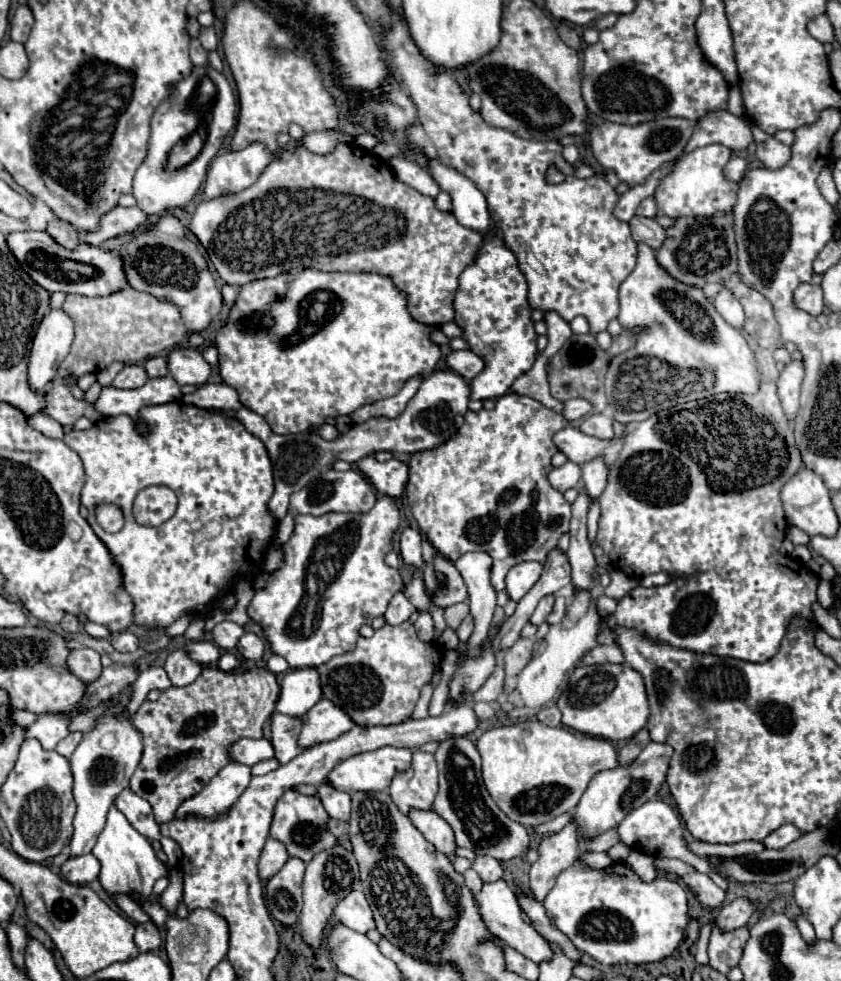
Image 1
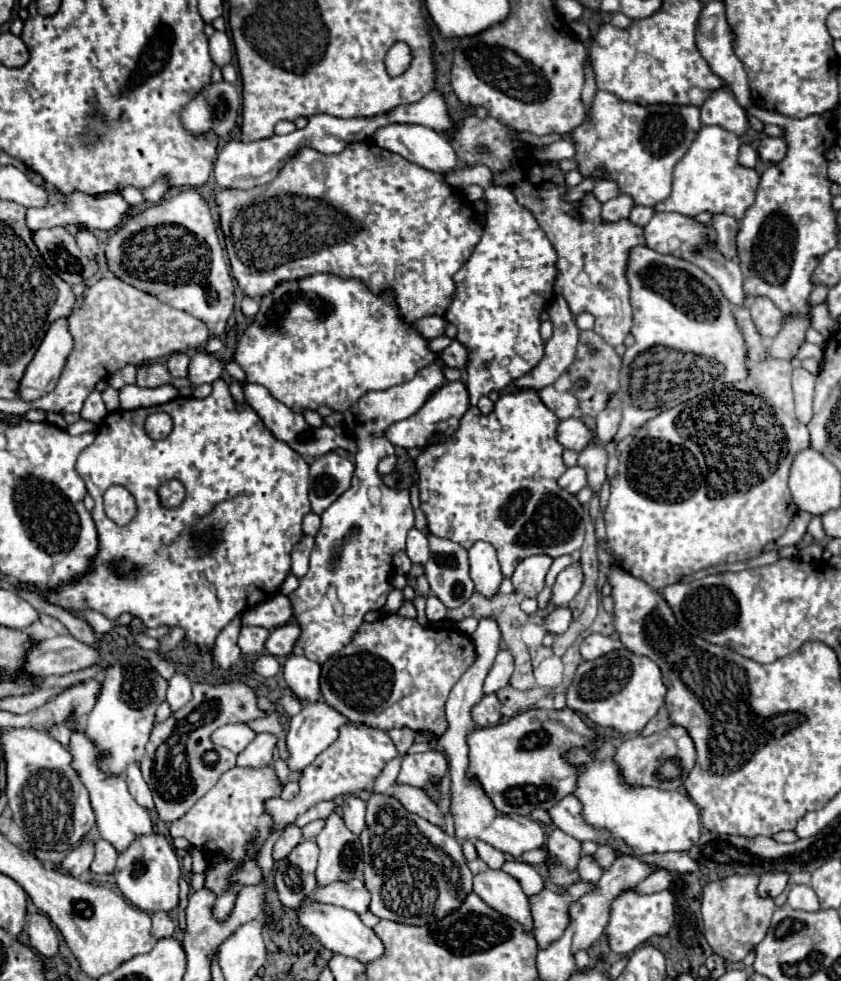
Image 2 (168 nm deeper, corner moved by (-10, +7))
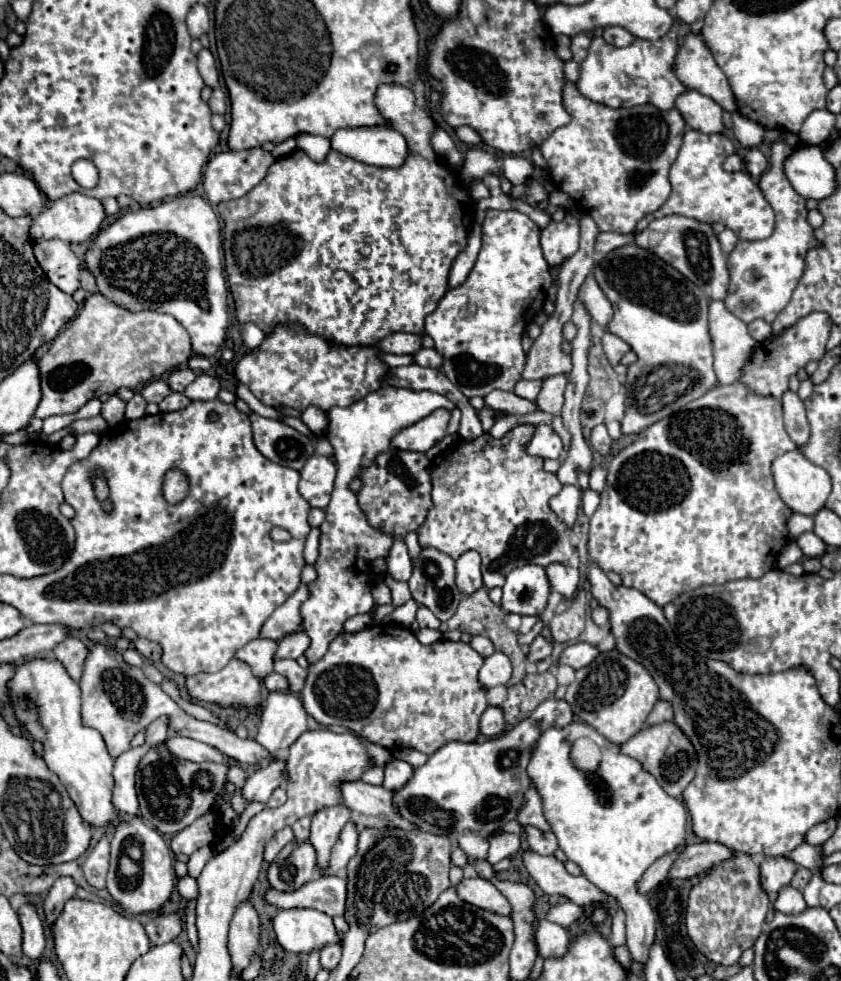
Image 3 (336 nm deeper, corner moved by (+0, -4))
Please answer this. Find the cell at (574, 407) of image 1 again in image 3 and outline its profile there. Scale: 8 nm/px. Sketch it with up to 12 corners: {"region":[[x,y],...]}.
{"region":[[492,390],[484,400],[508,416],[540,410],[534,400]]}

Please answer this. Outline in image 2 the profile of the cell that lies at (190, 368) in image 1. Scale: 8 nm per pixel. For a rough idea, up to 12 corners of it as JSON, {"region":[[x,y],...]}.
{"region":[[200,351],[190,361],[194,387],[220,379],[224,367]]}

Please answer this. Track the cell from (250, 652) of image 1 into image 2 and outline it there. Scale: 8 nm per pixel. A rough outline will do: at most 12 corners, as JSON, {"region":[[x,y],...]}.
{"region":[[294,621],[270,631],[266,651],[290,655],[300,629]]}

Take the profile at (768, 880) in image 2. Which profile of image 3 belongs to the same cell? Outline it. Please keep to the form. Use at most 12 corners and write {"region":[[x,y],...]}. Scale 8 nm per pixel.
{"region":[[764,858],[760,882],[766,894],[780,892],[794,876],[792,860]]}

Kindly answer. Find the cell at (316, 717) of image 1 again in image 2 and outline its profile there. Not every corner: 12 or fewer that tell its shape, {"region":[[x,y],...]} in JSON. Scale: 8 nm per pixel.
{"region":[[324,701],[292,717],[290,771],[302,771],[338,737],[346,717]]}

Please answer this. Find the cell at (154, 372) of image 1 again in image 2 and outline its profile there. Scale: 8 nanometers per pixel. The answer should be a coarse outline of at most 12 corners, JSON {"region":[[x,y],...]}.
{"region":[[174,353],[166,361],[172,377],[186,377],[190,357]]}

